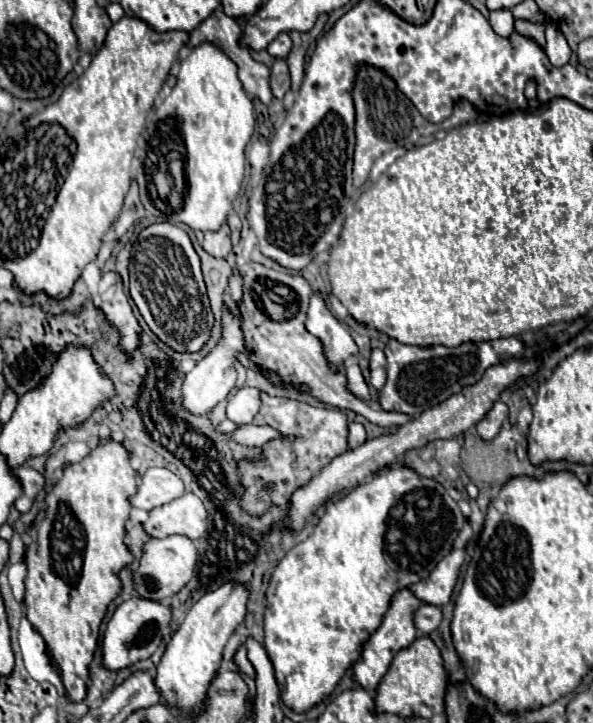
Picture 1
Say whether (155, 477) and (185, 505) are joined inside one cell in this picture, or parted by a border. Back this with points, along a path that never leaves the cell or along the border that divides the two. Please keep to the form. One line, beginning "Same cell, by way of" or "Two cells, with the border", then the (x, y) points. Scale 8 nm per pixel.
Two cells, with the border (146, 513), (154, 510), (154, 508), (164, 506), (164, 504), (176, 500), (176, 498), (180, 498), (186, 492)

